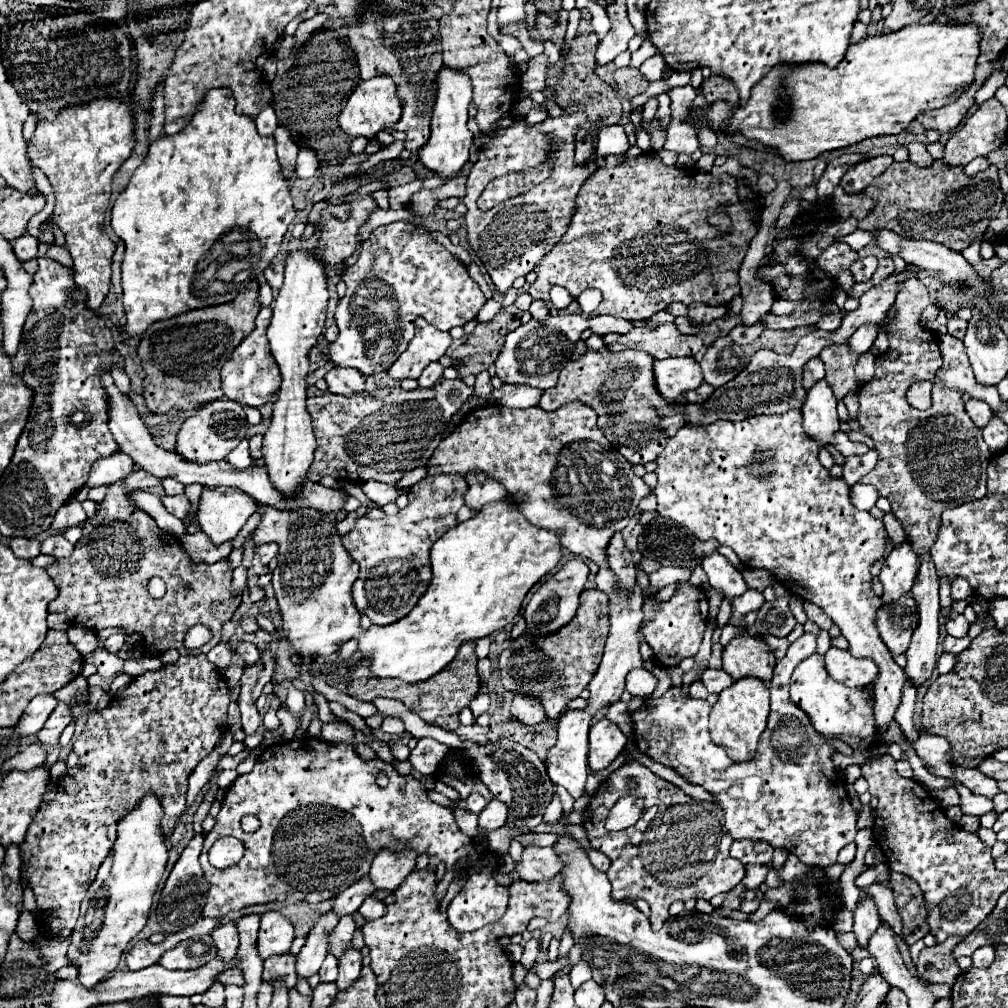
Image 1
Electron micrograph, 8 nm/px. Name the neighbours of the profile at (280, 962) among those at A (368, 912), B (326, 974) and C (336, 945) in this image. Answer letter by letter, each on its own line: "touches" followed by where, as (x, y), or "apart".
A: apart
B: apart
C: apart

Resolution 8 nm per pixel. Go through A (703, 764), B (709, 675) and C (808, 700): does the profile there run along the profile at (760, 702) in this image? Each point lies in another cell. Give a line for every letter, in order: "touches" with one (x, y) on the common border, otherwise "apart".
A: touches (758, 737)
B: touches (725, 688)
C: apart

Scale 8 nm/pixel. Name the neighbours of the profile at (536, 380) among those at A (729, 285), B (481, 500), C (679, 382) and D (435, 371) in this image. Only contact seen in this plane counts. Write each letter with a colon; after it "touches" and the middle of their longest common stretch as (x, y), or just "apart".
A: touches (565, 314)
B: apart
C: apart
D: apart

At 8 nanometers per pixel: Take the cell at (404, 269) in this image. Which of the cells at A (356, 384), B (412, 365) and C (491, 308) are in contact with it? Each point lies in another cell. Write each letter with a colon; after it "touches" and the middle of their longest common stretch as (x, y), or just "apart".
A: touches (351, 367)
B: touches (414, 333)
C: touches (480, 309)

